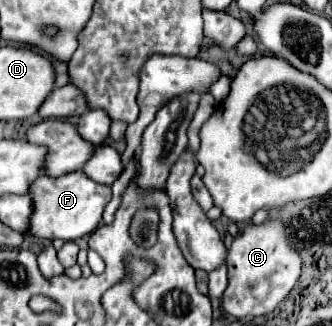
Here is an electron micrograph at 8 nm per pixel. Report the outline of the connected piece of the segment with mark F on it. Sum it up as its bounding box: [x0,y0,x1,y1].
[27,172,111,240]

